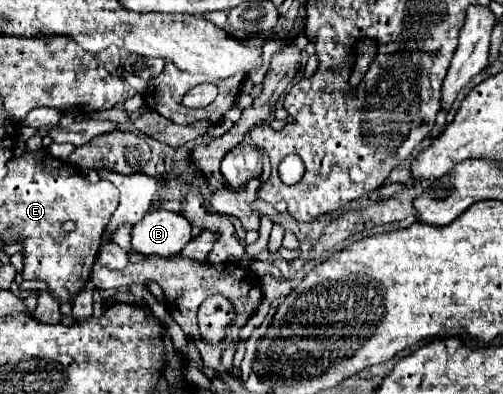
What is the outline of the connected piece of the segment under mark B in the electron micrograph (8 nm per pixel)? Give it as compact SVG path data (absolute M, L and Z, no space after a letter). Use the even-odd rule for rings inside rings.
M152 210L132 228L132 248L140 254L168 258L190 242L190 230L192 226L180 214Z

